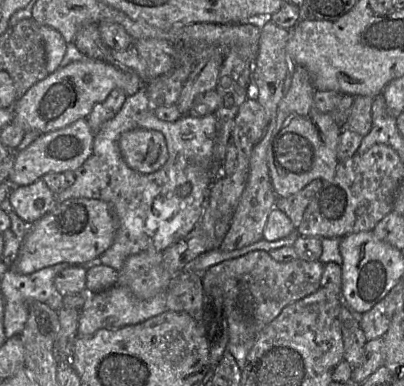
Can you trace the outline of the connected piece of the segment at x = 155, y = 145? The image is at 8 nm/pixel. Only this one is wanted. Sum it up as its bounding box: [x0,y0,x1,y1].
[119,128,168,174]

